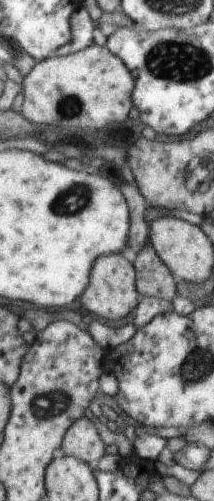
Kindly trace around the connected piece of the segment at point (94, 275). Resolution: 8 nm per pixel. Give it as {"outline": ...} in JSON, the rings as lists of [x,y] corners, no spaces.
{"outline":[[[121,252],[98,258],[92,268],[88,289],[81,296],[80,306],[90,312],[91,316],[101,317],[105,321],[119,321],[131,315],[131,311],[137,307],[135,270]]]}

